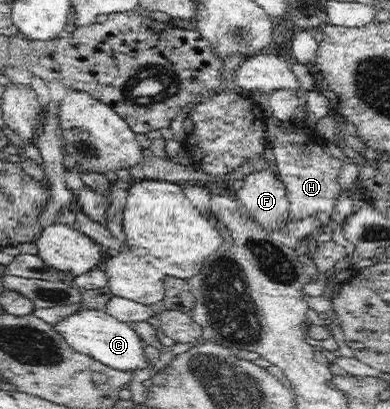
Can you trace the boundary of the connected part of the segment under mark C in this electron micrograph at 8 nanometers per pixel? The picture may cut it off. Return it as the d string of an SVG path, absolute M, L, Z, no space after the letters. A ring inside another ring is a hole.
M101 310L75 312L55 324L55 329L65 337L73 350L90 356L115 370L143 370L149 366L143 339L130 323L117 320Z

